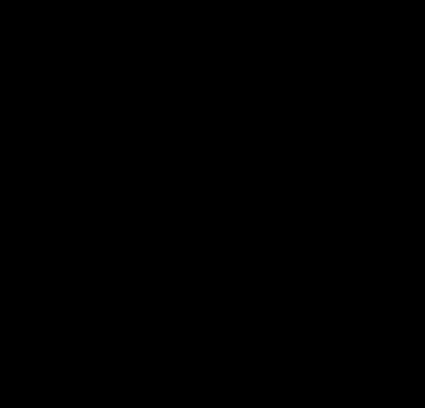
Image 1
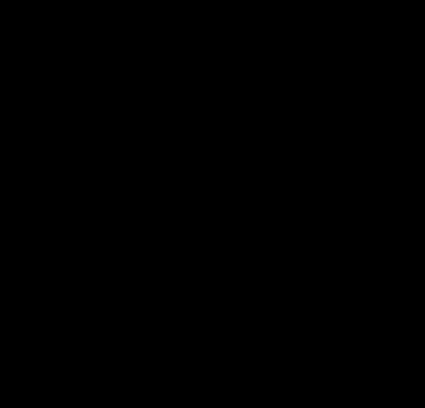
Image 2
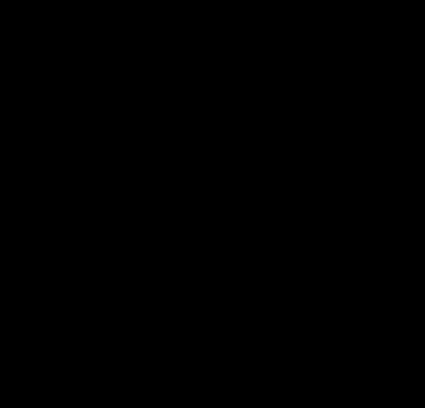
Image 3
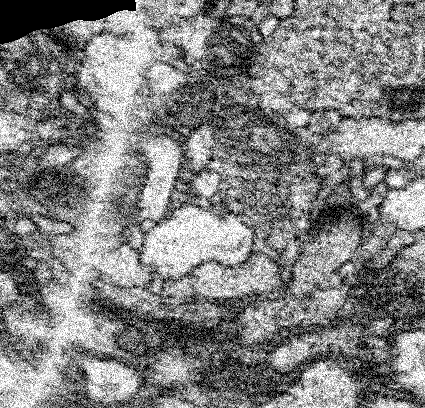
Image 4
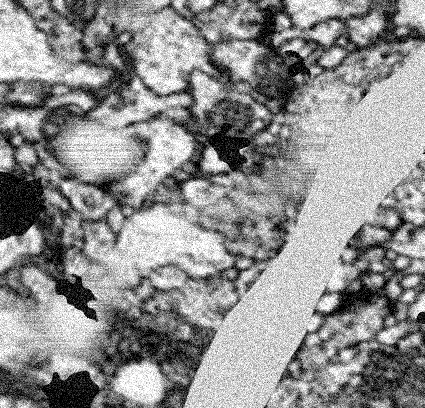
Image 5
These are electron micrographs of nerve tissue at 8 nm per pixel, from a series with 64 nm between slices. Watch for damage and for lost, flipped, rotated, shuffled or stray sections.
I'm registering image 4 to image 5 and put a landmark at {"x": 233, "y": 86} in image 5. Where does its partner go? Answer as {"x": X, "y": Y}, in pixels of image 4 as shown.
{"x": 191, "y": 67}

